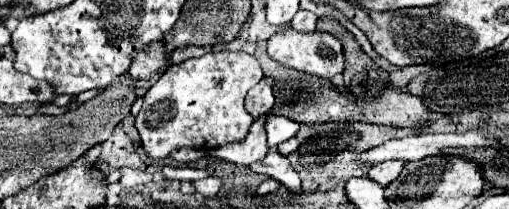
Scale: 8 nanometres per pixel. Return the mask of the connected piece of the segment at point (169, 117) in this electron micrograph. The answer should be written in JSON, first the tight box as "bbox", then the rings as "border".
{"bbox":[135,52,263,158],"border":[[[207,52],[183,64],[171,64],[147,90],[143,108],[135,118],[145,152],[165,158],[183,146],[211,150],[227,142],[243,140],[253,122],[243,100],[261,78],[263,70],[259,62],[245,52]]]}

